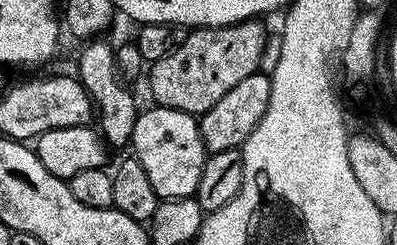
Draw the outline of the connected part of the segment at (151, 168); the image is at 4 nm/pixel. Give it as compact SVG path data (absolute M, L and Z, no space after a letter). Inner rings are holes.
M144 107L133 126L129 141L133 159L141 162L145 175L160 200L194 196L197 182L201 182L201 170L208 158L207 147L203 144L199 121L188 112L161 108Z

